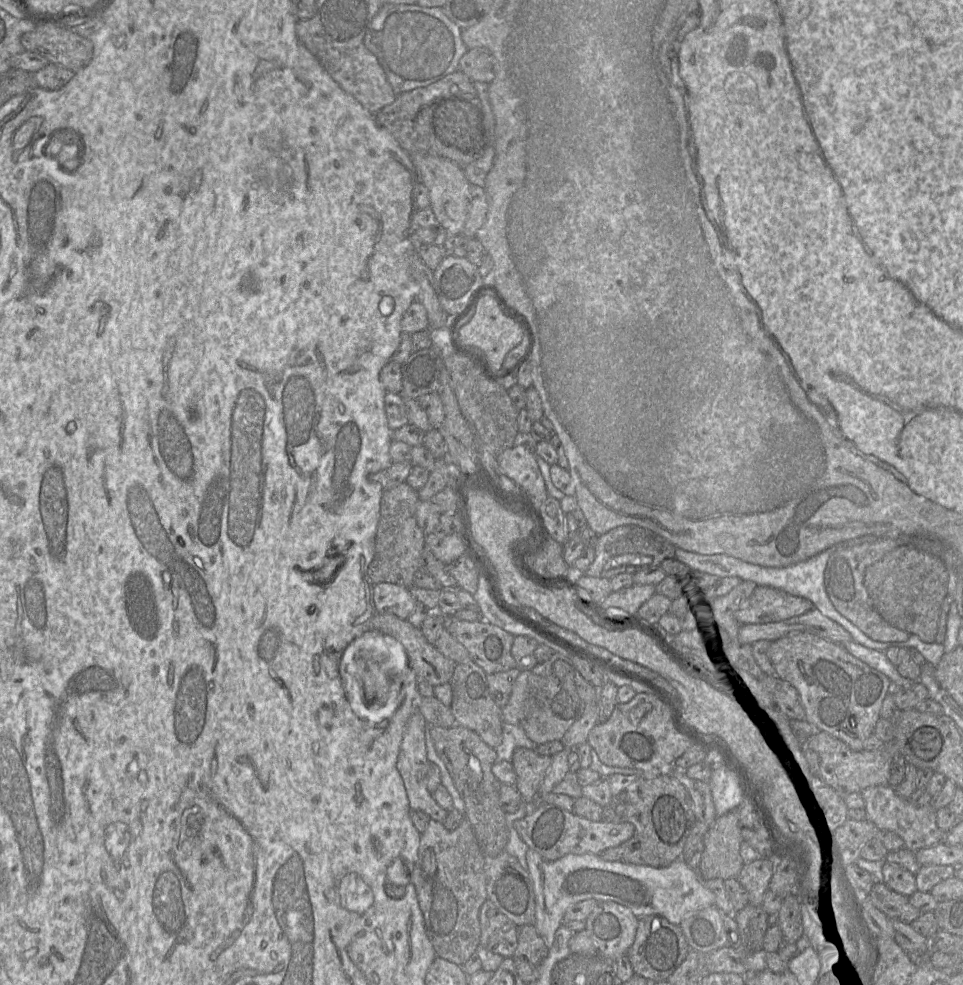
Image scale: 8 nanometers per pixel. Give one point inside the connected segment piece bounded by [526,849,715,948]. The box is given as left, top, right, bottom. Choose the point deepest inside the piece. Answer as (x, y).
(673, 892)

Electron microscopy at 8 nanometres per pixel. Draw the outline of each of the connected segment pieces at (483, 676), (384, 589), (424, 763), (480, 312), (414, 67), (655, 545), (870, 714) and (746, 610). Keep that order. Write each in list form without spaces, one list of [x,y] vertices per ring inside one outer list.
[[[472,660],[458,663],[450,680],[452,688],[451,711],[456,724],[476,732],[490,747],[496,749],[502,742],[502,708],[494,701],[487,683],[487,674]]]
[[[382,582],[373,585],[372,599],[376,614],[393,614],[405,620],[416,605],[409,588],[393,583]]]
[[[419,710],[414,711],[404,730],[396,766],[403,779],[409,800],[410,810],[422,811],[426,813],[430,819],[442,823],[447,817],[448,811],[444,810],[438,805],[432,794],[427,789],[428,772],[431,763],[427,759],[425,729],[425,718],[422,716]]]
[[[488,295],[479,300],[472,318],[460,330],[461,344],[466,347],[478,348],[486,357],[493,371],[501,368],[506,356],[517,347],[523,337],[520,326],[503,315],[496,302]]]
[[[385,3],[371,21],[364,45],[377,57],[397,96],[459,70],[460,59],[468,50],[461,33],[462,29],[446,16],[442,7]]]
[[[623,525],[598,536],[594,561],[586,575],[611,579],[615,575],[634,575],[642,570],[657,569],[664,562],[676,560],[676,546],[662,536],[636,525]]]
[[[791,632],[771,642],[768,657],[774,665],[775,674],[797,690],[805,710],[806,721],[810,725],[838,738],[852,750],[864,749],[864,742],[874,732],[881,717],[883,700],[893,688],[887,676],[851,655],[841,644],[809,632]]]
[[[757,586],[748,602],[736,612],[741,624],[765,624],[779,622],[806,613],[813,603],[784,591]]]

